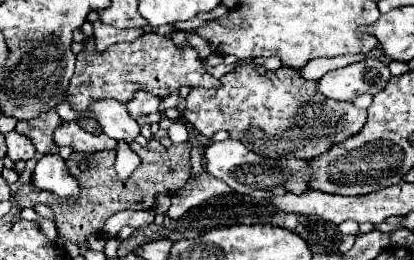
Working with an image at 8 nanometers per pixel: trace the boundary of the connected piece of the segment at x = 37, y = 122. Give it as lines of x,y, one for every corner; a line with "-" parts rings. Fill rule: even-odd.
48,110
44,114
40,114
40,118
32,118
32,120
22,120
18,122
16,130
20,134
28,134
28,138
34,142
36,150
40,154
48,154
48,152
56,152
56,142
54,142
54,130
62,124
60,116
56,114
56,110

